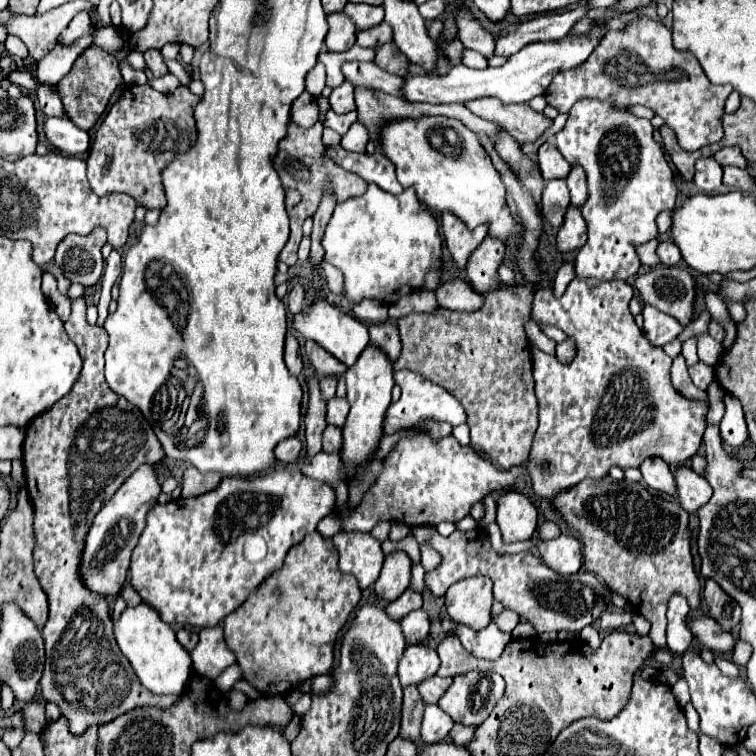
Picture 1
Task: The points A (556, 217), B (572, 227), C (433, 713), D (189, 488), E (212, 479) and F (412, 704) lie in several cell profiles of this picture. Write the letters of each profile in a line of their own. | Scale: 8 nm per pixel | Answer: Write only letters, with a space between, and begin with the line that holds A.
A
B
C
D E
F

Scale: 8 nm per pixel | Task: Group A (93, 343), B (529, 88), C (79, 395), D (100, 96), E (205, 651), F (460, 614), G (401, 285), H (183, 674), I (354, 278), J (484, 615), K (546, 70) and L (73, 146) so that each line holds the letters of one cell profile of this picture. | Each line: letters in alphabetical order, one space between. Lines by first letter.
A C
B K
D
E
F J
G I
H
L

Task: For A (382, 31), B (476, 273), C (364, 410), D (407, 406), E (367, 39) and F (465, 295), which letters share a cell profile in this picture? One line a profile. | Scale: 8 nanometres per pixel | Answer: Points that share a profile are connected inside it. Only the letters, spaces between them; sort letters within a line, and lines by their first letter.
A E
B
C
D
F

